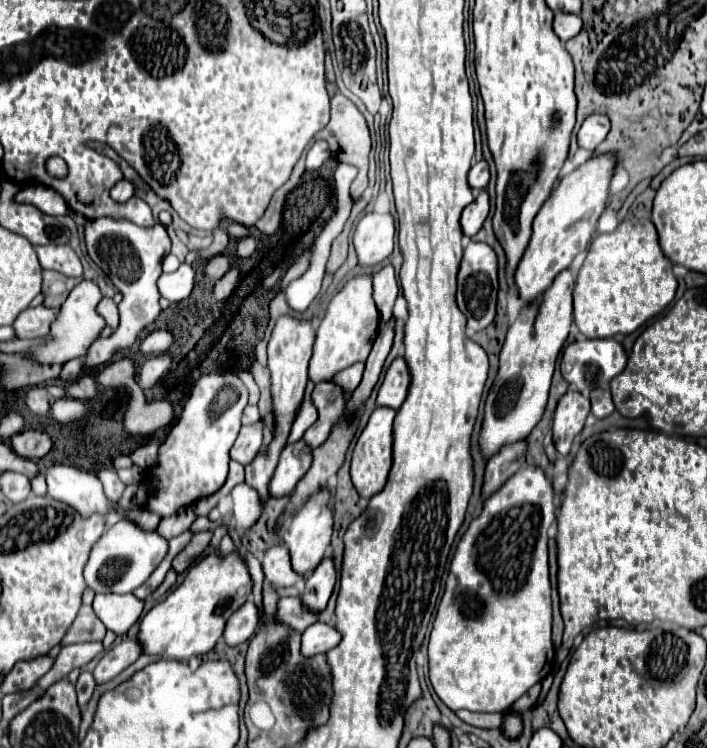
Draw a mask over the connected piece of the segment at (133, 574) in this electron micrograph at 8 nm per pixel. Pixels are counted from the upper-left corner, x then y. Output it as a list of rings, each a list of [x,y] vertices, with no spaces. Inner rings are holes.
[[[119,521],[107,529],[91,549],[91,557],[85,565],[85,583],[95,593],[133,593],[143,585],[161,559],[167,553],[167,541],[157,531],[141,531],[131,521]]]

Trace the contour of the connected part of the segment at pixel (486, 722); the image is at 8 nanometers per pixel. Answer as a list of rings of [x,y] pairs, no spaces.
[[[457,711],[457,717],[473,727],[491,729],[493,727],[493,713],[473,713],[473,711]]]

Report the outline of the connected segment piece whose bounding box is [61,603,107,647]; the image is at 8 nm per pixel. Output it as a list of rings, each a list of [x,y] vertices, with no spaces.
[[[83,605],[79,609],[79,615],[75,623],[69,627],[67,635],[61,641],[61,647],[73,645],[73,643],[83,643],[83,641],[101,641],[105,637],[105,627],[101,625],[99,617],[93,613],[91,605]]]

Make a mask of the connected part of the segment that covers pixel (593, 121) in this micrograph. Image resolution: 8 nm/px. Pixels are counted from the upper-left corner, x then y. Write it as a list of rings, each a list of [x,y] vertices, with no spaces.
[[[589,115],[577,133],[577,143],[587,151],[595,151],[595,147],[607,137],[607,133],[609,119],[605,115]]]

